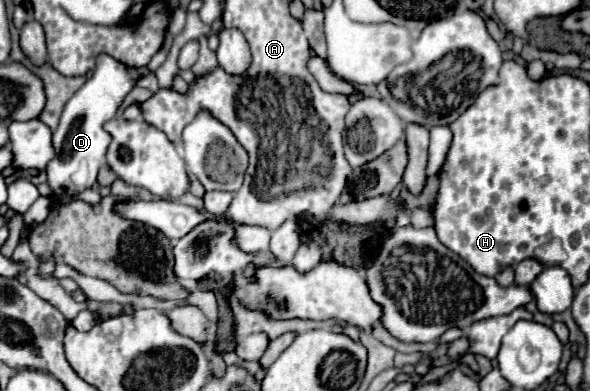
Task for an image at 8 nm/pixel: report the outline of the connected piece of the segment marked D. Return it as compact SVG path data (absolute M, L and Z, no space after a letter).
M106 54L98 56L92 78L88 78L88 82L68 100L52 136L56 156L46 166L52 202L58 202L60 196L76 196L96 184L96 174L106 162L106 148L110 144L110 136L104 132L102 124L116 114L122 98L134 88L134 80L140 74L148 74L148 68L126 68Z

